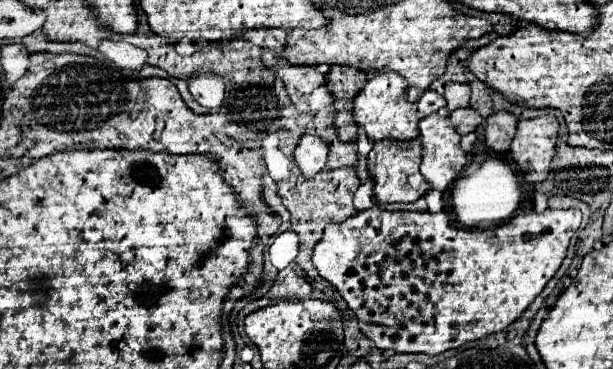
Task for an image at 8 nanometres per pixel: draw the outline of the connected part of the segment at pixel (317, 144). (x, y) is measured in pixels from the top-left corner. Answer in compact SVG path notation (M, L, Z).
M305 134L295 148L295 162L303 172L303 176L311 178L323 170L323 166L327 164L327 154L329 144L325 140L313 134Z

